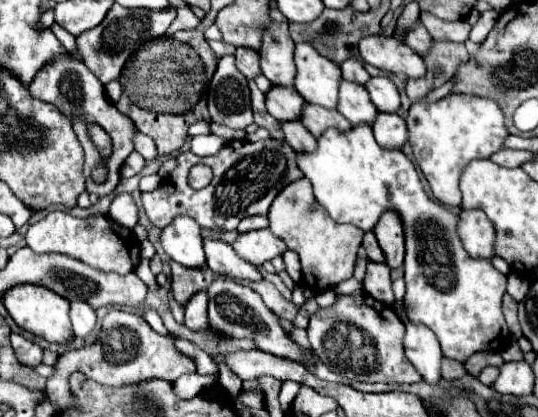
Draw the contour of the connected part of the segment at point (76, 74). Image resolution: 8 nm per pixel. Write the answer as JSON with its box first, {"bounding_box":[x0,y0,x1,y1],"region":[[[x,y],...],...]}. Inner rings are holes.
{"bounding_box":[31,55,135,197],"region":[[[63,55],[63,57],[57,57],[53,61],[49,61],[47,65],[43,65],[43,69],[39,69],[39,73],[35,75],[33,83],[31,83],[31,93],[35,99],[41,99],[45,103],[51,103],[55,105],[61,113],[65,113],[65,117],[71,119],[73,123],[73,131],[77,133],[77,139],[85,151],[85,165],[83,165],[83,173],[85,173],[85,181],[87,181],[87,193],[95,193],[97,197],[103,197],[103,195],[109,195],[117,185],[119,185],[119,179],[121,179],[121,165],[123,161],[129,157],[129,153],[133,151],[133,127],[135,123],[129,121],[129,117],[121,115],[117,111],[117,107],[113,103],[109,103],[105,91],[103,91],[103,85],[99,83],[99,79],[83,65],[83,61],[75,59],[75,57],[69,57],[69,55]],[[87,123],[97,123],[101,125],[111,141],[113,141],[113,155],[111,159],[107,161],[107,167],[109,167],[109,175],[107,175],[107,181],[97,185],[93,183],[91,179],[91,169],[97,165],[99,161],[99,151],[95,149],[93,141],[89,139],[87,135],[87,129],[85,125]]]}

